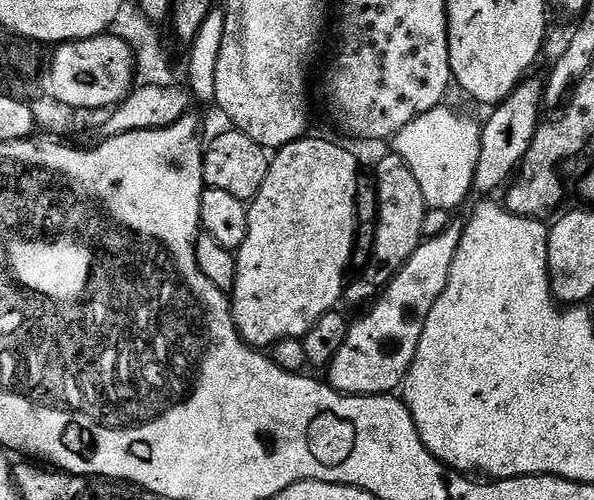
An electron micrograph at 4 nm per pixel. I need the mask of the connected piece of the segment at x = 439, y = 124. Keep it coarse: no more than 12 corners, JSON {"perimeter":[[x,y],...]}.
{"perimeter":[[441,106],[394,138],[429,208],[455,210],[481,125]]}

